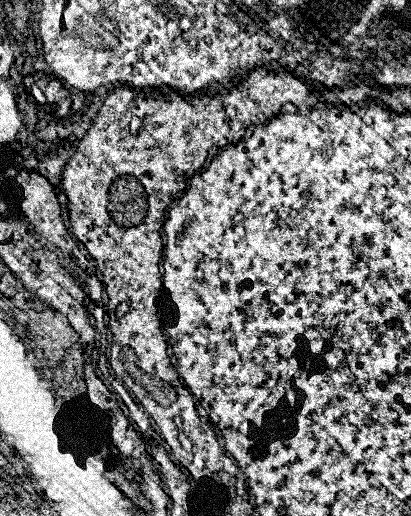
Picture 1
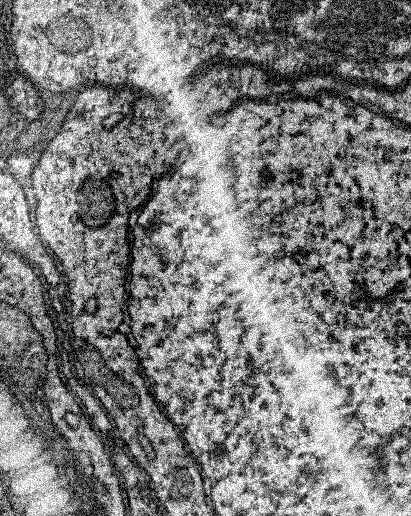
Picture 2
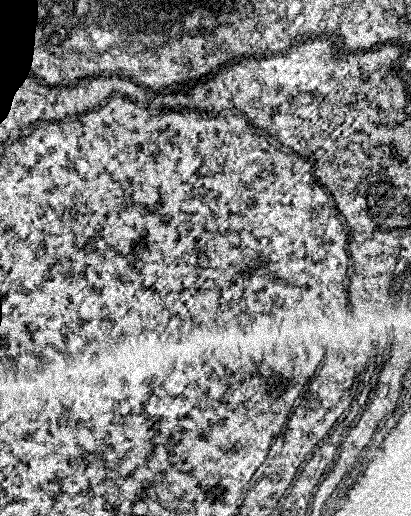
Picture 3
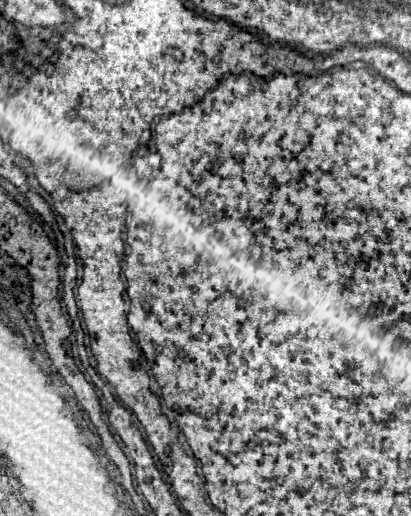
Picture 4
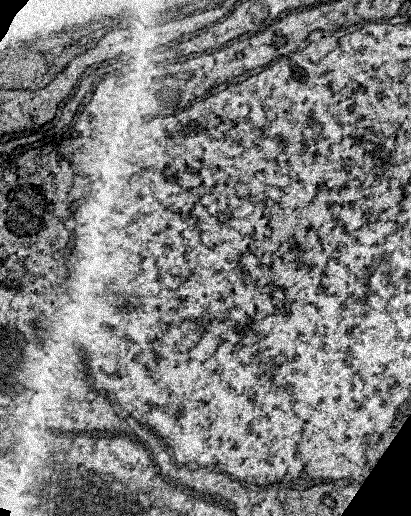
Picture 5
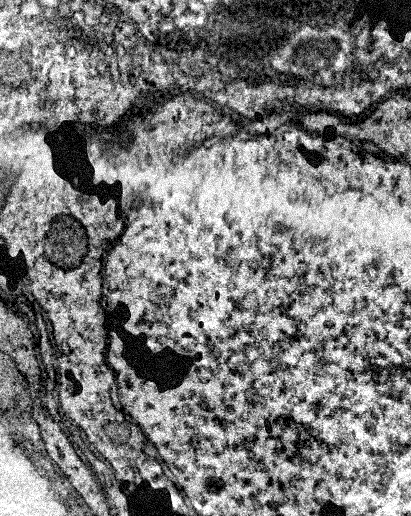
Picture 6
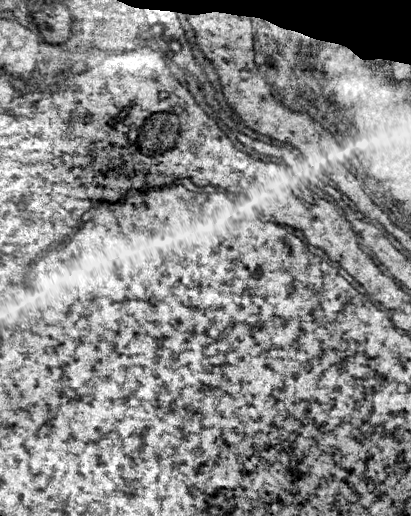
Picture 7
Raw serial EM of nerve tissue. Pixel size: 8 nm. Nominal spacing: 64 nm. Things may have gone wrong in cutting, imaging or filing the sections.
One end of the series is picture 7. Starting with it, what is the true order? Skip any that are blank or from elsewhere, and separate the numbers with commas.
7, 4, 3, 5, 6, 1, 2

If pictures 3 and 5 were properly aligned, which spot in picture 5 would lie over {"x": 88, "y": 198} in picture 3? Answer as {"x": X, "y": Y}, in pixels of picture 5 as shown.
{"x": 261, "y": 399}

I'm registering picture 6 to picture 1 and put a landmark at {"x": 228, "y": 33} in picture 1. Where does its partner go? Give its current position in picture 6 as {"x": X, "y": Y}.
{"x": 146, "y": 67}

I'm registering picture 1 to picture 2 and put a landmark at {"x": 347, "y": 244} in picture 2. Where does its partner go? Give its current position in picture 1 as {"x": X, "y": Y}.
{"x": 391, "y": 255}

